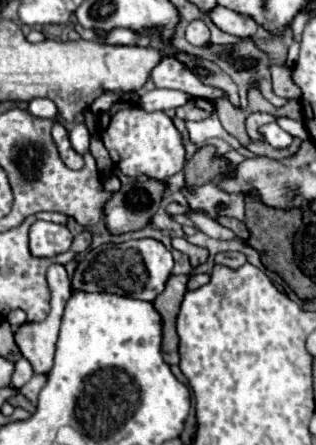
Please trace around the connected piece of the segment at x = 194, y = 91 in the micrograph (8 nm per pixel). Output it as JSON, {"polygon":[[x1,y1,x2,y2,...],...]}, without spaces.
{"polygon":[[167,54,161,64,153,70,151,80,155,82,157,88,173,88,173,90,183,90,193,98,227,98,227,94,215,86,203,84,191,70,187,70,181,62,177,62,171,54]]}

